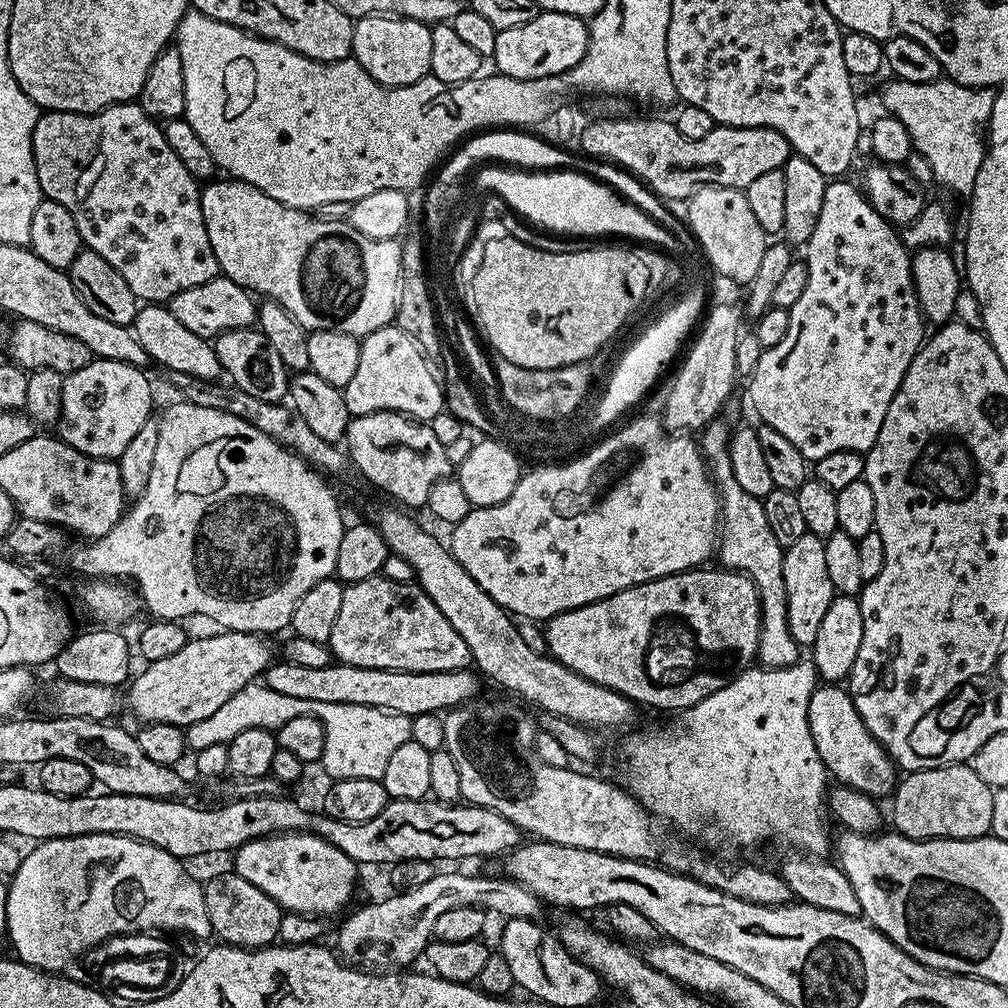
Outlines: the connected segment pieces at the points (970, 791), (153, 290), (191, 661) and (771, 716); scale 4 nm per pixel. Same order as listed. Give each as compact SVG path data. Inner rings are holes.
M968 762L909 772L897 783L891 797L891 827L911 840L977 840L992 831L993 791Z
M125 102L123 104L109 104L108 107L100 109L99 112L93 112L91 114L86 112L45 111L37 119L34 130L32 131L32 157L34 158L34 166L38 174L41 193L47 199L58 202L72 211L72 217L76 219L76 225L80 231L83 243L91 251L103 254L107 260L115 264L118 271L123 273L129 271L128 264L132 268L136 268L140 264L140 284L138 282L133 283L132 292L141 301L167 301L176 292L183 291L184 288L206 283L209 277L213 275L214 257L212 247L208 241L206 230L203 226L200 226L203 225L204 219L202 218L202 210L200 209L200 193L197 185L192 185L194 183L192 172L181 162L178 154L174 154L174 150L168 144L168 139L164 137L163 127L157 121L153 120L152 117L146 115L140 108L139 103ZM192 224L200 226L196 228L196 237L192 237Z
M220 630L217 633L217 636L204 636L201 640L189 639L188 644L182 646L182 650L178 650L178 654L162 658L162 662L148 664L145 672L135 673L126 691L128 691L128 708L140 722L181 726L202 722L202 718L210 718L210 714L214 714L218 706L234 698L234 694L238 694L247 684L263 677L264 671L274 660L271 646L260 637L263 635L252 630Z
M801 662L792 668L765 668L753 666L736 680L732 680L722 690L714 690L710 698L702 698L693 708L683 713L684 724L676 724L673 728L652 728L649 732L636 732L624 744L624 780L627 791L632 793L637 802L661 821L667 822L673 829L681 828L688 836L709 836L712 840L725 840L728 844L737 844L740 848L752 848L755 844L764 844L767 840L789 840L793 849L810 856L821 858L829 855L834 844L834 832L828 829L830 813L826 803L826 793L830 788L828 769L824 767L818 754L818 746L814 746L814 734L810 734L808 707L810 698L818 687L816 665Z

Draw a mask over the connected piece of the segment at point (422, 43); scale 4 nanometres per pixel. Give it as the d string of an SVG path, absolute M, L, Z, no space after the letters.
M364 14L359 19L352 26L352 56L367 75L387 87L404 88L431 73L432 30L425 21L395 14Z

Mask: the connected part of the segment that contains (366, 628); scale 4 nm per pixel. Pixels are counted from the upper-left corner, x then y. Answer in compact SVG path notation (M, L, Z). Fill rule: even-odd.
M384 575L371 576L362 582L347 585L342 594L342 607L334 621L334 634L330 634L327 645L335 659L342 664L362 666L363 668L381 668L399 672L445 672L467 668L470 664L468 647L454 626L434 606L434 602L419 586L413 582L390 582Z

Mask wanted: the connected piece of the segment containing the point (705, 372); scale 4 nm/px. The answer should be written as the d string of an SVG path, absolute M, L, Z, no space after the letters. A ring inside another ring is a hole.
M720 302L709 305L701 325L703 328L681 364L666 396L662 423L669 433L701 431L709 421L720 414L720 408L729 398L735 380L738 380L736 346L742 332L742 318L744 319L744 314L737 303L725 305Z

